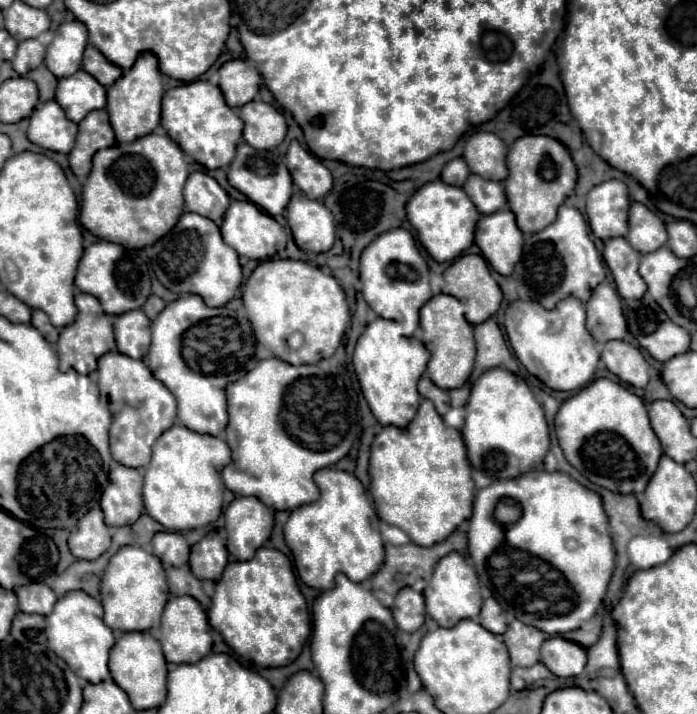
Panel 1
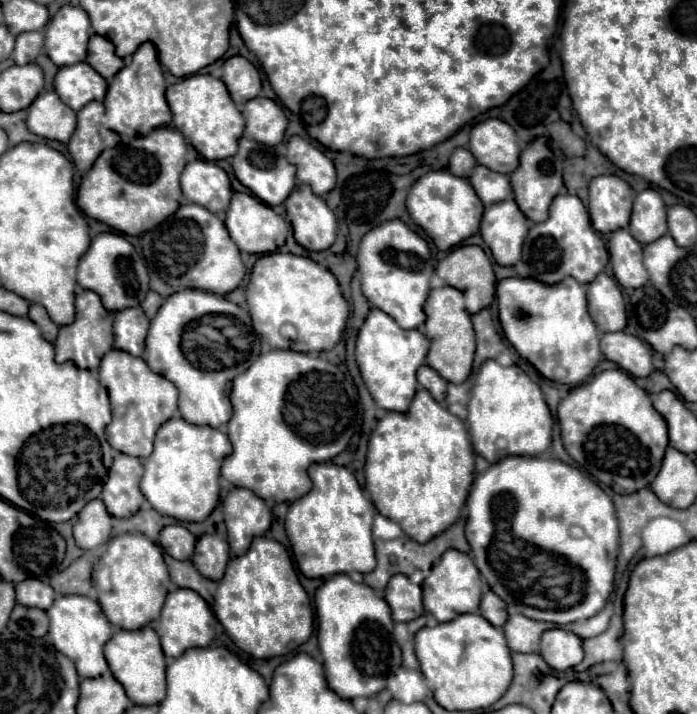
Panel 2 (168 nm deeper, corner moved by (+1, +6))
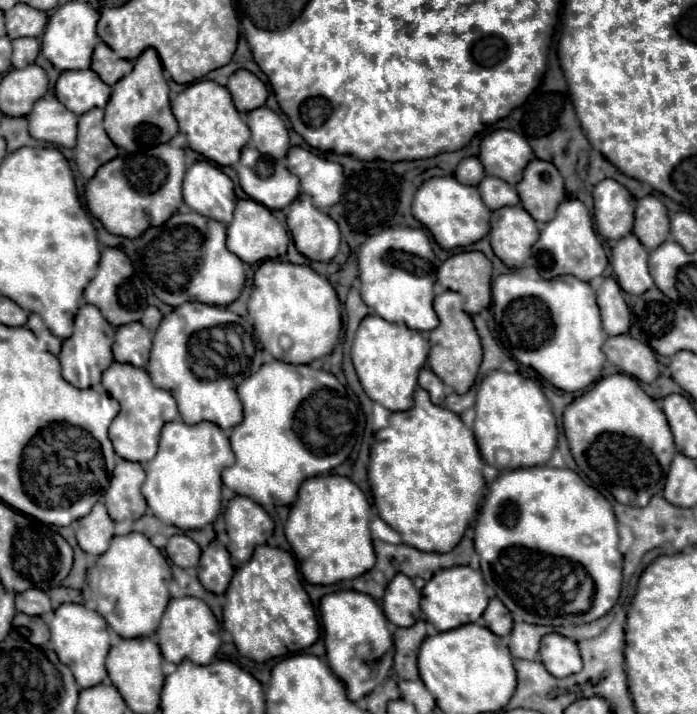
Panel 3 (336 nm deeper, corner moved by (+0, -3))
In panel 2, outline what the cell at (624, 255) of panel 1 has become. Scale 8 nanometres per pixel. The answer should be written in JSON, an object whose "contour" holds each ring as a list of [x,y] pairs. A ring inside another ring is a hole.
{"contour":[[[618,229],[608,239],[610,263],[614,277],[624,289],[638,289],[648,281],[648,273],[642,265],[642,245],[632,239],[628,229]]]}

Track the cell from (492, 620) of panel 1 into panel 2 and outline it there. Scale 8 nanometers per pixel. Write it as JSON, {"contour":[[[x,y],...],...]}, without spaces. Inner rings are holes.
{"contour":[[[488,591],[488,593],[484,593],[482,603],[480,603],[480,615],[484,619],[488,619],[494,627],[502,627],[508,619],[506,603],[494,591]]]}

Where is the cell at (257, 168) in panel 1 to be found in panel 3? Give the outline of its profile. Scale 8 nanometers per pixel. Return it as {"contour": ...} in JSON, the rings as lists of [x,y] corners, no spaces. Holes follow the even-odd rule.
{"contour":[[[251,146],[243,148],[235,170],[245,194],[269,210],[281,210],[299,196],[297,176]]]}

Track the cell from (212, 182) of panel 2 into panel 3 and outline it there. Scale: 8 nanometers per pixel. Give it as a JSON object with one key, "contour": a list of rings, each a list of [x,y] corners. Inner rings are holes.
{"contour":[[[197,160],[185,174],[183,202],[211,220],[229,224],[235,208],[233,180],[221,172],[217,164]]]}

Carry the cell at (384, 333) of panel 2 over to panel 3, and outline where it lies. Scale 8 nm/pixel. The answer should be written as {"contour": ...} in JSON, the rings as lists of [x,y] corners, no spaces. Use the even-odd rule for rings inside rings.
{"contour":[[[377,314],[363,318],[351,346],[353,366],[357,370],[357,376],[365,394],[373,402],[383,404],[387,410],[393,410],[393,412],[409,410],[413,406],[417,376],[419,376],[419,370],[425,366],[427,354],[429,354],[429,342],[421,336],[421,332],[411,330],[403,324],[387,322]]]}

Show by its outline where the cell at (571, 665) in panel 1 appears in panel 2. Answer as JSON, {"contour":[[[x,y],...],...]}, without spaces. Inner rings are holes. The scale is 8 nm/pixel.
{"contour":[[[548,629],[542,635],[540,655],[552,669],[566,671],[570,667],[576,667],[584,659],[582,639],[572,631]]]}

